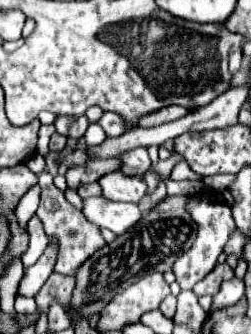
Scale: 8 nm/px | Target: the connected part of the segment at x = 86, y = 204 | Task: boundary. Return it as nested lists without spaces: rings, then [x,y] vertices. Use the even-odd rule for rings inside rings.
[[[103,195],[83,199],[83,215],[87,221],[95,223],[97,227],[107,227],[115,235],[125,233],[141,219],[141,211],[137,205],[115,203],[105,199]]]

